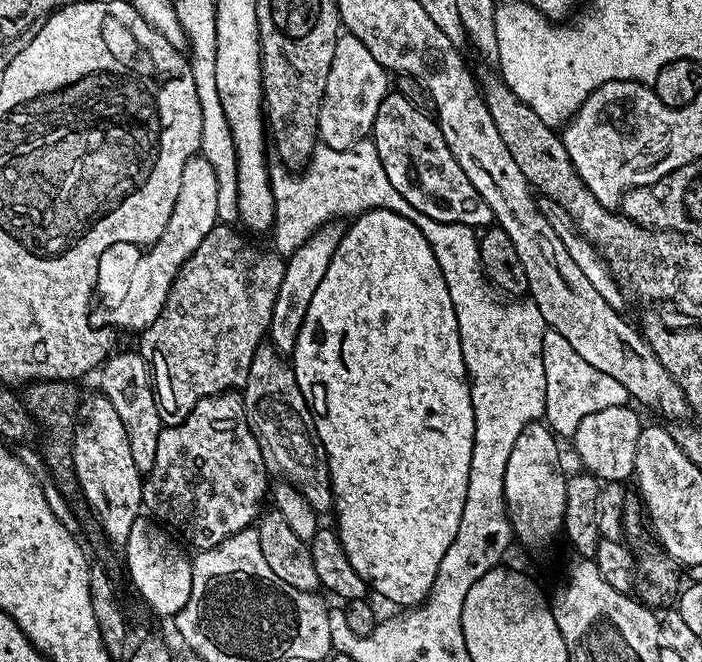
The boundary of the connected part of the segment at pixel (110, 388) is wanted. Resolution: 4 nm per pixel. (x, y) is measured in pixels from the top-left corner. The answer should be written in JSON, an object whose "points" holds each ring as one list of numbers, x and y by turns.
{"points":[[139,351,119,352,109,356,99,369,99,391,110,398,110,402,114,402,114,410,118,410,118,418,122,418,122,426,126,426,128,431,134,466,138,466,141,474,146,474,154,466,154,454,158,454,158,434,162,427,156,405,156,390,150,365]]}

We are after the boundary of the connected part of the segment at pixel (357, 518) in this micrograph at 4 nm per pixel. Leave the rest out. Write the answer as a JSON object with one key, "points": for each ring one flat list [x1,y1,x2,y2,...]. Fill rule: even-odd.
{"points":[[372,208,368,212,361,212,345,227,344,236,338,242,338,250,334,250,334,258,330,258,326,278,322,278,318,290,314,290,310,310,306,310,306,322,302,322,302,330,290,353,290,363,314,417,318,438,328,455,336,516,334,531,342,542,342,550,346,550,346,558,350,558,350,566,358,570,369,589,386,595,400,606,415,606,423,604,429,597,438,566,442,566,442,558,458,534,462,506,466,506,466,486,470,482,470,458,474,450,476,423,472,385,468,383,468,371,462,358,458,334,458,318,454,314,454,302,450,302,450,290,446,290,446,278,442,278,438,258,434,258,434,250,430,250,430,242,426,242,415,219,411,215,404,215,403,211]]}

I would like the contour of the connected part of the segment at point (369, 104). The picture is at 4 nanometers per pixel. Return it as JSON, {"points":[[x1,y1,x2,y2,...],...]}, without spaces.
{"points":[[351,34,341,35,334,46,334,62,330,62,330,75,326,78,326,90,322,98,322,106,318,114,319,141,330,150,346,150,354,146,365,134,371,133,374,118,378,118,378,106,382,106,382,98,390,91,390,76,370,54,363,42]]}

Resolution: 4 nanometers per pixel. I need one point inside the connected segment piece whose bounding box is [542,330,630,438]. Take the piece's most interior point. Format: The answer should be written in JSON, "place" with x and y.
{"place":[574,389]}

